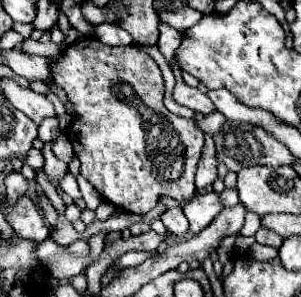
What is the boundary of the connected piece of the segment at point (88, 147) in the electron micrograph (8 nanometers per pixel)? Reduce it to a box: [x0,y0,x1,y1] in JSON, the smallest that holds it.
[51,36,205,214]

